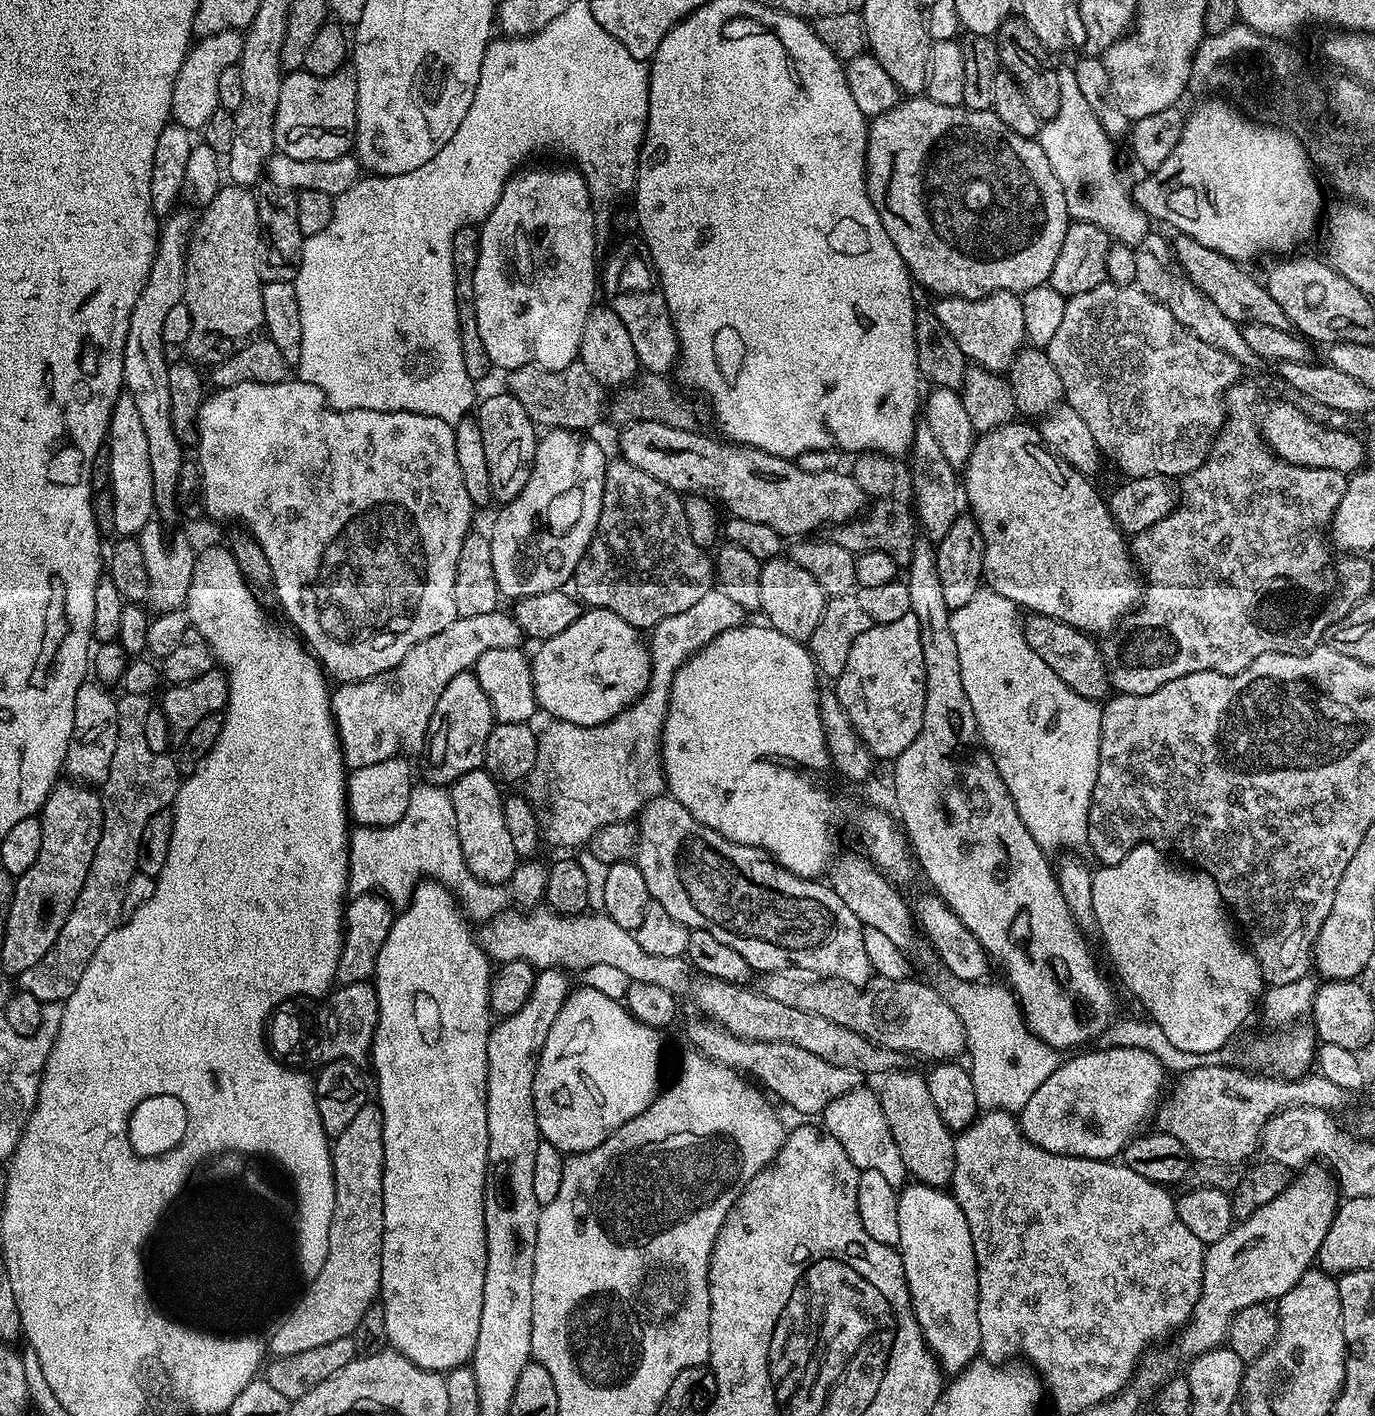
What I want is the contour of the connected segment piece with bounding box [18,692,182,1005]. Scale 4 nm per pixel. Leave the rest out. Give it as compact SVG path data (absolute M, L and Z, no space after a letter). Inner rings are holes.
M124 692L117 699L118 746L114 746L114 758L110 762L108 776L102 785L102 834L98 838L98 850L94 850L94 862L86 874L86 882L62 926L58 938L50 950L30 970L19 973L19 991L32 994L43 1005L58 1004L78 986L78 978L86 970L94 950L102 946L106 934L121 923L125 915L126 886L134 878L138 862L138 845L142 843L142 829L154 814L166 812L176 801L182 783L179 763L171 755L150 750L146 742L146 714L154 706L152 696Z

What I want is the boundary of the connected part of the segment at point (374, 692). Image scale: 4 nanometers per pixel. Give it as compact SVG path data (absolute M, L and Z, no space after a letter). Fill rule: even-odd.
M507 611L477 614L474 618L457 616L446 630L418 642L398 666L357 684L341 683L331 697L345 765L349 769L374 766L374 762L386 762L386 758L404 756L419 748L421 751L428 739L434 706L438 706L438 698L442 698L450 678L475 669L486 650L518 648L525 640L523 630Z

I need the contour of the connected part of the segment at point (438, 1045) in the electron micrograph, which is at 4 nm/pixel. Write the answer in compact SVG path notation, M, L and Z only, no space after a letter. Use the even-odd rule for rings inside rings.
M423 881L414 891L412 900L407 908L403 909L393 919L390 926L390 934L386 934L386 942L382 942L382 950L378 950L376 959L376 971L374 973L374 987L376 990L376 1001L378 1002L378 1022L376 1023L376 1033L372 1039L372 1072L374 1077L374 1096L382 1110L382 1146L384 1147L384 1173L382 1174L382 1202L384 1203L384 1233L382 1234L382 1278L380 1279L379 1303L385 1312L385 1328L387 1334L387 1343L397 1352L401 1352L410 1362L422 1366L431 1372L447 1374L453 1368L463 1368L469 1363L474 1354L474 1346L478 1342L478 1326L482 1322L482 1286L486 1278L486 1226L484 1225L484 1187L488 1181L488 1127L486 1126L486 1082L488 1081L488 1036L492 1033L494 1023L494 1013L488 1005L488 995L490 994L490 982L494 975L493 965L490 963L490 957L483 948L477 933L472 932L473 925L470 923L465 909L458 903L457 897L449 888L435 881Z

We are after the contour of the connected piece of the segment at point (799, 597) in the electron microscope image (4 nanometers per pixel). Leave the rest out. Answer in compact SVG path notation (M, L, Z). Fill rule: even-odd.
M777 558L761 563L760 577L762 578L762 602L759 611L764 612L763 619L774 630L786 634L786 638L807 642L822 618L826 603L822 586L814 582L814 574L806 574L806 570L802 570L802 566L798 566L791 558Z

